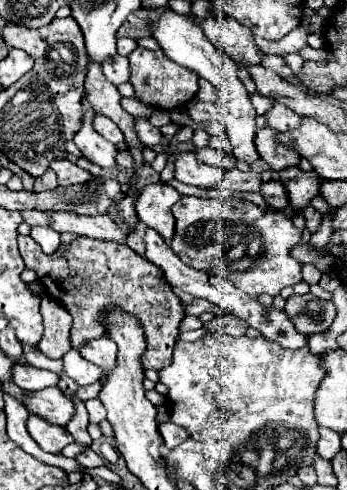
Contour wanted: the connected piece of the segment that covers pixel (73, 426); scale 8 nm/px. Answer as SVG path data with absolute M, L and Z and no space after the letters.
M71 398L71 402L73 402L73 406L75 406L75 414L73 414L75 418L67 422L67 430L73 434L75 442L91 444L93 440L91 440L91 436L89 436L89 432L87 432L87 424L89 424L89 422L87 422L87 410L85 410L85 406L83 406L81 400Z

